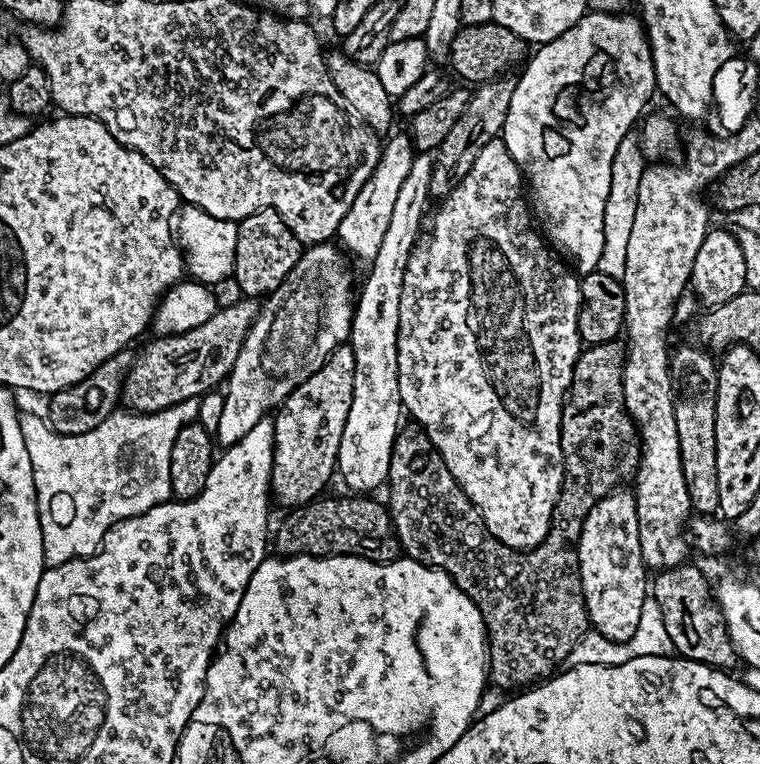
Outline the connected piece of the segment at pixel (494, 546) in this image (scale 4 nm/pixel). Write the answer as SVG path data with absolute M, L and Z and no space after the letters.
M620 342L594 344L581 351L574 366L572 385L568 387L560 423L560 441L564 451L564 481L560 487L560 499L554 506L552 525L546 538L529 551L518 552L507 548L488 533L488 527L484 525L484 519L472 504L472 499L458 486L454 474L446 470L442 454L438 454L423 428L404 426L397 435L386 481L386 507L392 513L392 525L401 553L409 560L441 568L472 599L474 606L478 606L488 631L490 680L501 690L520 690L553 675L567 661L570 650L586 631L588 611L584 605L578 566L582 526L586 522L586 514L590 514L602 497L617 491L623 480L633 479L638 463L636 425L624 408L625 353L625 345Z

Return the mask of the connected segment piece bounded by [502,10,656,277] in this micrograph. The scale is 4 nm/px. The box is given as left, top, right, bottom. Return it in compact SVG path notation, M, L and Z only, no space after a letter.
M588 10L585 11L584 17L577 24L570 26L570 30L566 30L566 34L558 34L558 38L539 45L527 57L520 74L521 76L518 76L514 86L514 98L510 98L510 110L506 114L502 139L506 150L510 150L510 158L514 158L514 162L520 168L521 173L526 174L527 183L528 180L532 183L533 192L532 196L530 195L530 200L535 207L536 204L540 207L540 212L544 215L545 224L544 228L542 227L542 232L547 243L557 249L560 247L569 256L567 259L570 261L571 267L583 277L597 271L600 267L602 242L604 241L604 211L606 210L606 198L610 198L611 163L614 162L614 156L618 151L622 138L637 127L638 121L645 115L644 107L647 106L648 99L654 96L656 92L652 47L648 41L648 36L644 33L644 25L639 15Z

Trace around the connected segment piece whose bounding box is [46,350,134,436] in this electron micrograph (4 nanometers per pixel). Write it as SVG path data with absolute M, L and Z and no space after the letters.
M122 351L117 356L111 356L106 362L102 362L102 366L98 366L98 370L82 378L82 382L66 390L51 393L47 397L46 419L52 428L63 436L73 436L74 434L86 434L102 426L102 422L106 422L106 418L110 418L121 403L124 380L127 378L129 368L132 367L133 359L131 351Z

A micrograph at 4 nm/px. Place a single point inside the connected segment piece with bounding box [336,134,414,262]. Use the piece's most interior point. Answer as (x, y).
(366, 222)

